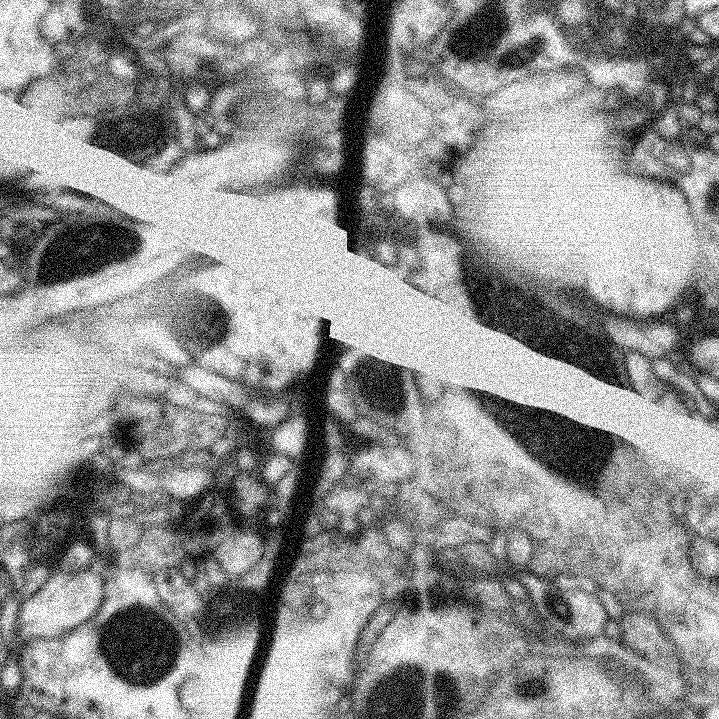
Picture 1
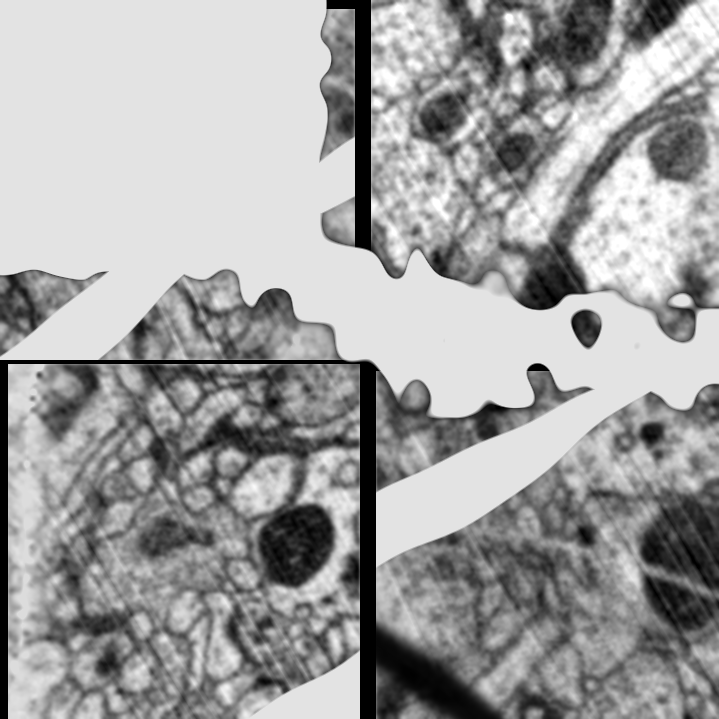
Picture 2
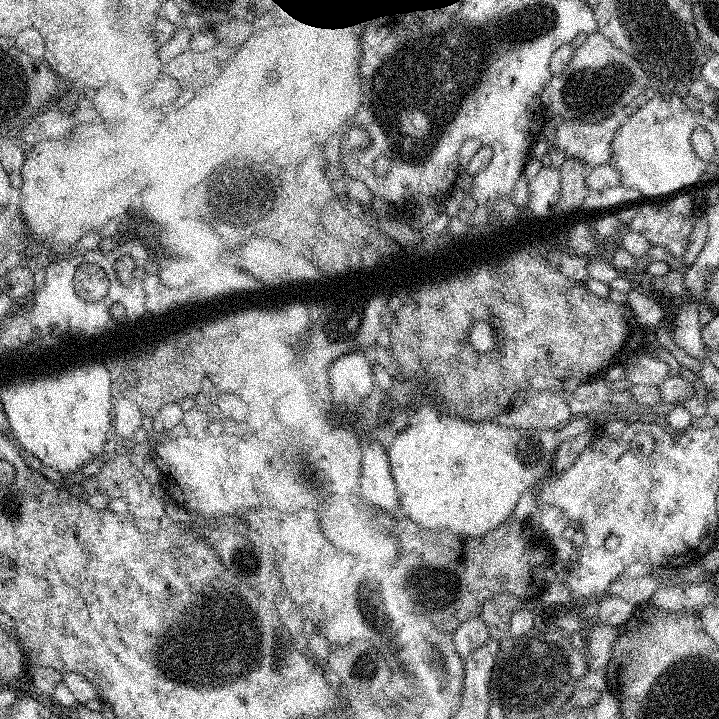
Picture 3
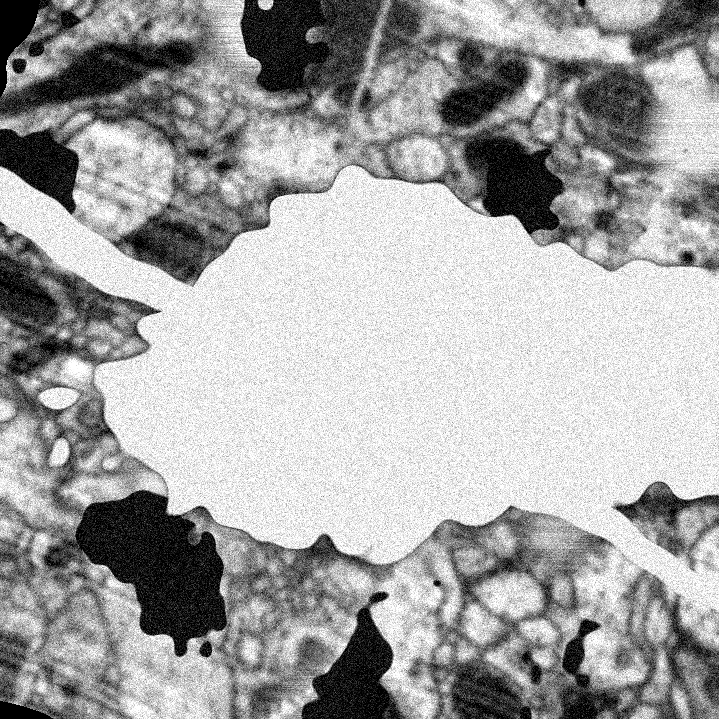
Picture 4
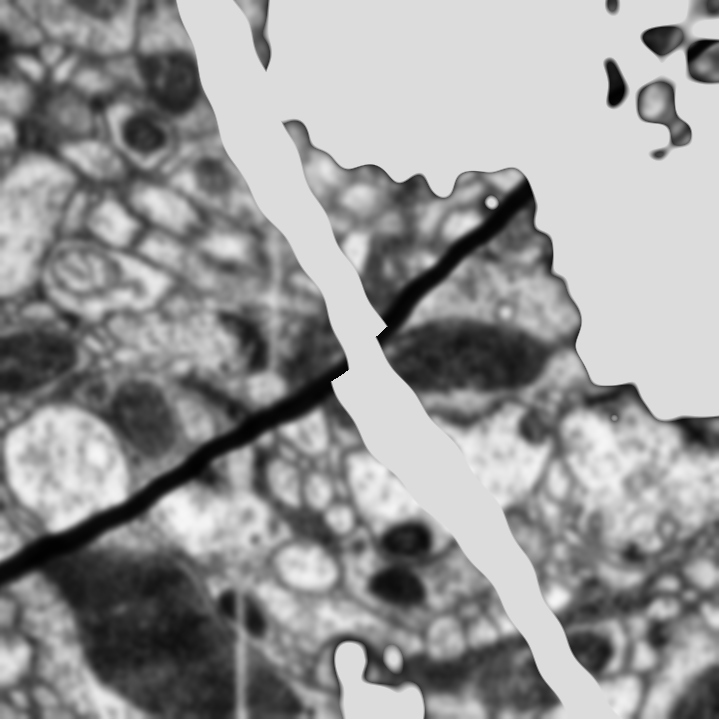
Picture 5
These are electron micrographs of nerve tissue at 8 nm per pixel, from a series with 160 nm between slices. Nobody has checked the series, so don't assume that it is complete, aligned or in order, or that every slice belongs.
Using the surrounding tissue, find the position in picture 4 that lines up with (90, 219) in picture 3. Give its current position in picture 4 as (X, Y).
(41, 447)

